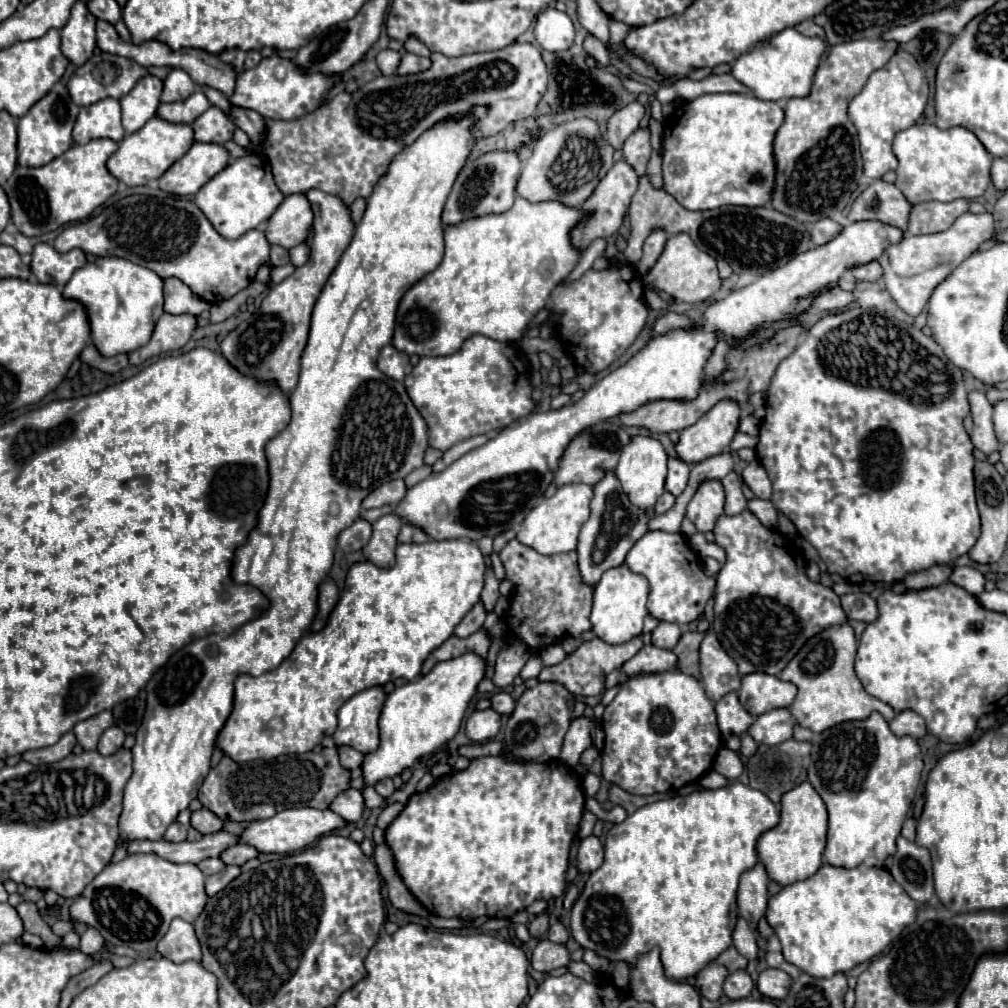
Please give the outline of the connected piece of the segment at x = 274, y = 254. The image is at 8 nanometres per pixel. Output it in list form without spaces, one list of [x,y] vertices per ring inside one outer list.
[[[272,246],[270,248],[270,262],[274,266],[280,266],[280,264],[288,264],[290,258],[288,258],[288,250],[282,248],[282,246]]]

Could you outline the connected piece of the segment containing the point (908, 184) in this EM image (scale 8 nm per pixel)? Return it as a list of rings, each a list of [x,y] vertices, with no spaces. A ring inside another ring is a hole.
[[[916,124],[896,134],[892,150],[898,158],[896,184],[910,204],[928,200],[952,202],[958,198],[972,200],[982,196],[990,184],[992,156],[982,142],[962,126],[940,130],[934,124]]]

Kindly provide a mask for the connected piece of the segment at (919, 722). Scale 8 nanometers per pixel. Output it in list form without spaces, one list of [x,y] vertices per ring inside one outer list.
[[[902,710],[902,712],[896,712],[894,720],[890,720],[890,730],[896,736],[922,738],[926,734],[926,724],[924,724],[924,718],[918,716],[916,712]]]

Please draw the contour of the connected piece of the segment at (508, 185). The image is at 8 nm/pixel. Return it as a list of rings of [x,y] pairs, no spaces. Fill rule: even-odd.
[[[488,152],[476,160],[468,160],[460,170],[456,184],[446,202],[446,214],[442,212],[442,224],[460,224],[462,220],[470,220],[470,216],[484,214],[502,214],[508,212],[516,198],[516,180],[520,172],[520,160],[510,152]]]

